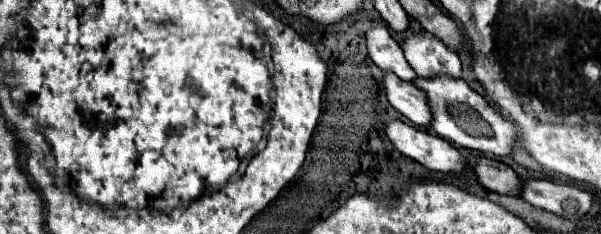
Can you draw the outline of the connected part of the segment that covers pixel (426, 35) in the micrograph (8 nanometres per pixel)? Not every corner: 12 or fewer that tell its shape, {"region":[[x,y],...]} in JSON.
{"region":[[426,30],[402,50],[418,76],[462,76],[458,54]]}

